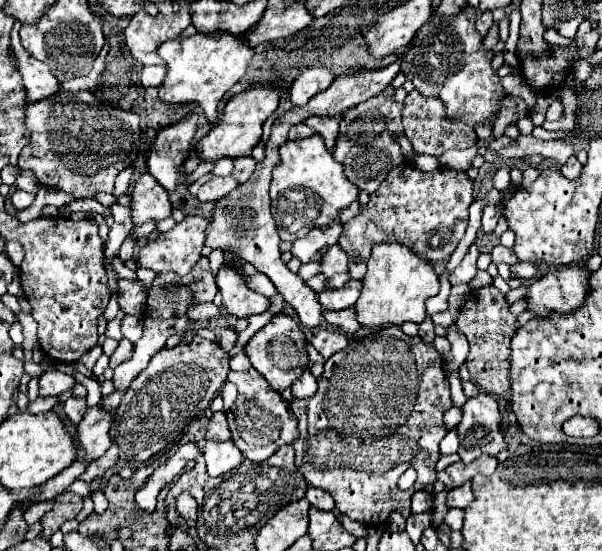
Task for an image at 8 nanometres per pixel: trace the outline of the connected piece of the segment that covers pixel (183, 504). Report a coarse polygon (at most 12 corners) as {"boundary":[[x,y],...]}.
{"boundary":[[182,493],[176,509],[186,519],[196,519],[196,501]]}

